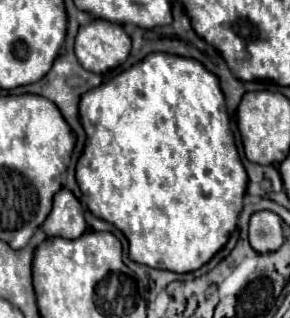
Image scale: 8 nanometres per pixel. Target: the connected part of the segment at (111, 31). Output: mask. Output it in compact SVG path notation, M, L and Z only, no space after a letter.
M95 19L79 27L75 55L79 63L93 73L107 73L119 67L131 51L131 39L121 25Z

